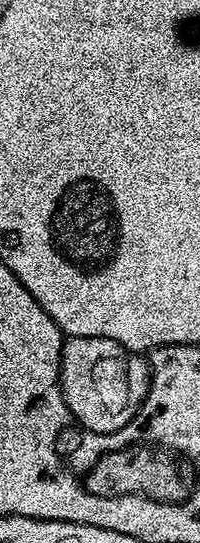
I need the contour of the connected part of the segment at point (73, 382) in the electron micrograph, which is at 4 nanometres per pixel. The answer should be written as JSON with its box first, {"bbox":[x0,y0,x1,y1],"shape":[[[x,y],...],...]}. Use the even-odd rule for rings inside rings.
{"bbox":[59,337,150,435],"shape":[[[109,337],[64,338],[59,385],[62,397],[80,425],[97,435],[119,432],[139,411],[150,387],[150,370],[146,358],[132,356],[131,376],[128,375],[129,352]]]}

